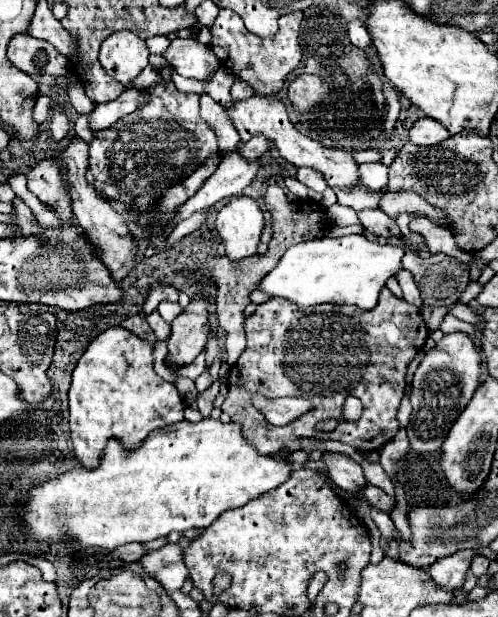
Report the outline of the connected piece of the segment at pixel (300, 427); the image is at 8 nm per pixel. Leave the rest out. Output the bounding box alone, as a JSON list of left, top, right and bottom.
[221,288,429,454]

